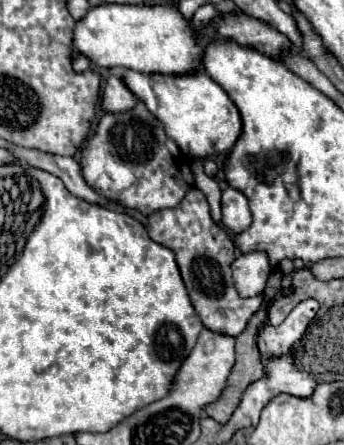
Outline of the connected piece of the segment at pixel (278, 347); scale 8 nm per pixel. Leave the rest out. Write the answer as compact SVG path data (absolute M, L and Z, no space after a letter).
M304 299L300 301L288 317L280 325L264 325L264 329L258 335L258 349L264 359L270 357L282 357L292 351L292 347L302 339L306 333L310 321L318 313L318 301L316 299Z

